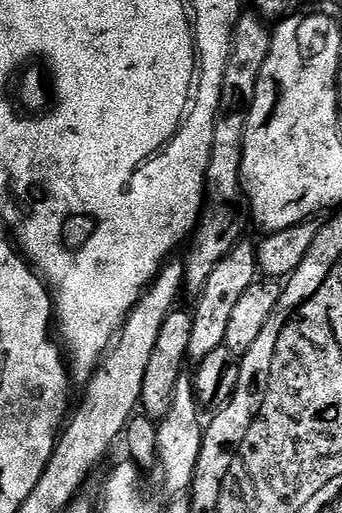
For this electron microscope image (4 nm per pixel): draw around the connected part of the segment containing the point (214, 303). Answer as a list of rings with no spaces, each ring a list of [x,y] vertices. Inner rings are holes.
[[[240,242],[227,257],[218,263],[217,270],[209,274],[209,282],[205,282],[203,291],[198,293],[199,306],[193,310],[191,337],[187,351],[192,361],[201,362],[209,358],[209,354],[213,354],[215,350],[226,345],[225,334],[229,331],[229,320],[233,315],[233,310],[236,309],[237,302],[241,302],[241,296],[245,294],[245,290],[249,290],[249,286],[257,282],[257,277],[261,272],[257,248],[254,243],[247,243]]]

